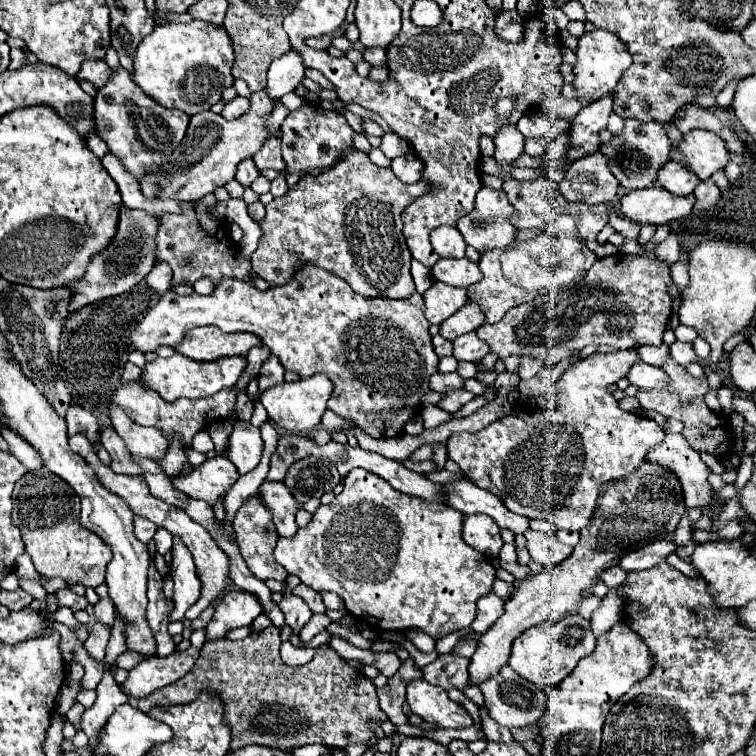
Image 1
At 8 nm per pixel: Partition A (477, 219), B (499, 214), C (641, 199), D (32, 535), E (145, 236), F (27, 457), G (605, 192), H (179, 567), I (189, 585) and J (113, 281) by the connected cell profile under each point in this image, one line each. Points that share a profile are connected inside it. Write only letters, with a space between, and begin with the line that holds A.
A B
C
D
E J
F
G
H I

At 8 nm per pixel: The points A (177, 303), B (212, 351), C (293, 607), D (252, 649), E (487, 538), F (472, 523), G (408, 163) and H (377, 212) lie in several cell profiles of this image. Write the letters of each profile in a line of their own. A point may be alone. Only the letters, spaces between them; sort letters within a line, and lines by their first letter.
A
B
C
D
E F
G
H

